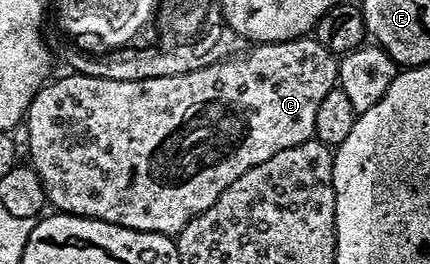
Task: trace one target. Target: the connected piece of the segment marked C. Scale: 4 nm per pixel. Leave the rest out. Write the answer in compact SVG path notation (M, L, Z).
M304 36L302 38L294 38L288 42L261 42L252 45L246 52L240 53L234 58L227 58L224 62L217 64L209 64L209 68L201 68L197 72L185 72L177 76L157 76L156 78L146 78L145 80L105 80L97 76L85 76L84 74L76 74L67 72L64 78L56 77L54 80L48 81L33 97L25 115L25 127L27 126L27 150L31 153L31 166L35 169L38 185L42 186L43 193L48 203L52 202L56 211L64 214L76 214L82 218L100 218L102 222L112 222L118 226L124 226L130 230L140 230L141 232L153 232L154 234L165 234L168 236L177 236L185 228L185 224L189 224L189 220L193 220L201 212L205 212L205 208L209 208L217 200L217 196L221 196L221 192L225 192L225 188L229 188L229 184L233 184L233 180L237 180L237 176L245 176L245 172L249 172L249 168L253 168L257 164L261 164L265 160L269 160L269 156L277 156L277 152L281 152L285 148L293 148L302 142L312 141L315 132L315 121L317 120L317 107L321 104L321 100L325 100L325 96L330 90L336 89L337 79L339 77L339 64L336 55L330 50L325 49L320 42L313 36Z

